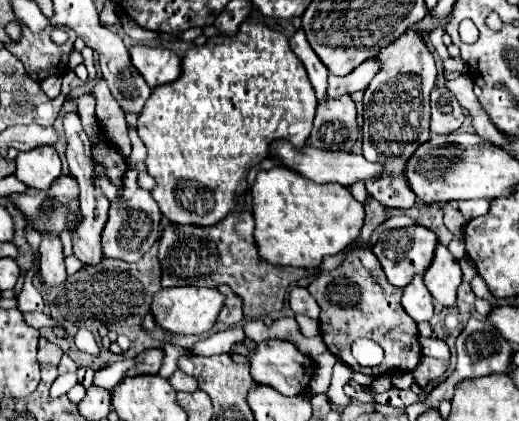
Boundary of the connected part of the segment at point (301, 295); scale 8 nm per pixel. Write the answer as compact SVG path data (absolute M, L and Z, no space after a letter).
M302 286L292 288L288 304L294 310L294 314L304 314L304 316L310 316L310 318L318 318L318 314L320 314L320 306L312 298L312 294Z

